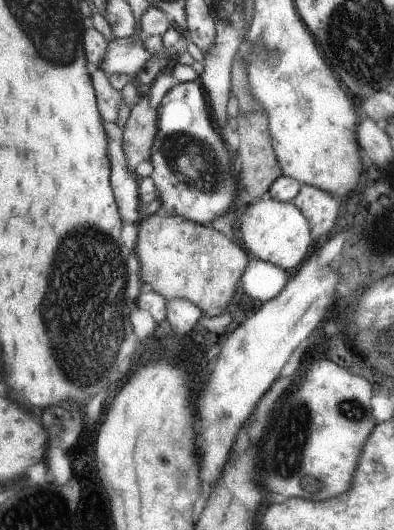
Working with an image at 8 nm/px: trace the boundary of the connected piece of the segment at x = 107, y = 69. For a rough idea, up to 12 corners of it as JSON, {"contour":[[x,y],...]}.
{"contour":[[143,35],[108,42],[99,66],[107,75],[134,78],[160,54],[144,47]]}

